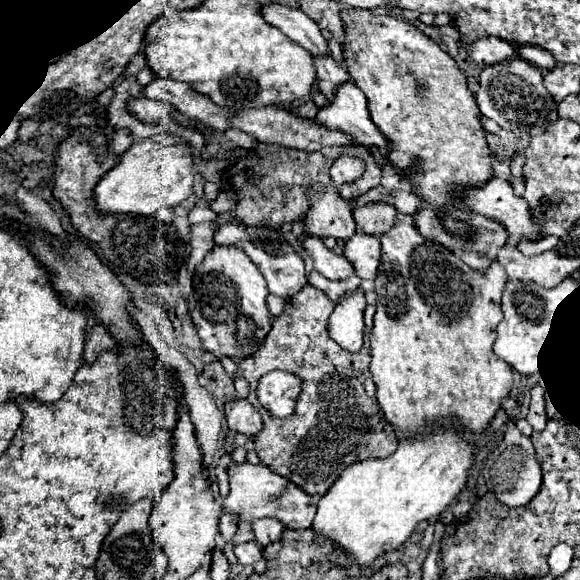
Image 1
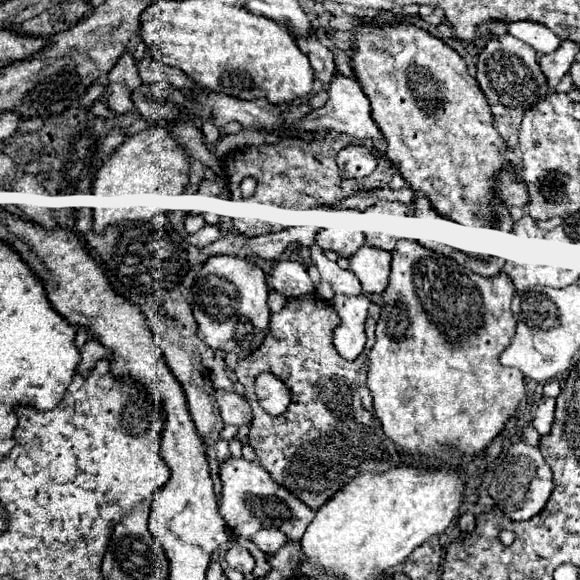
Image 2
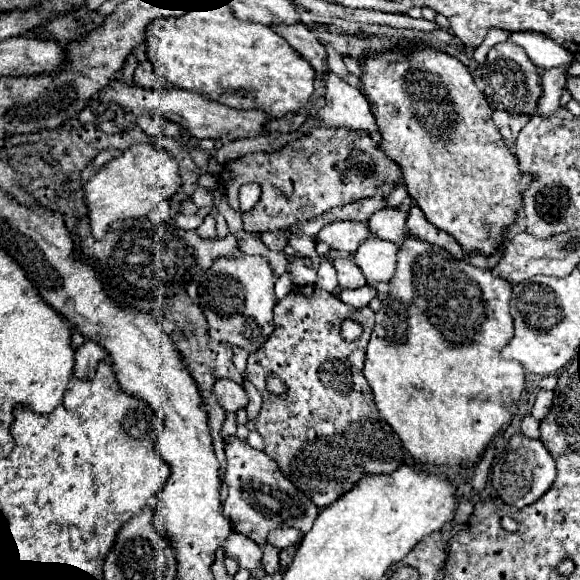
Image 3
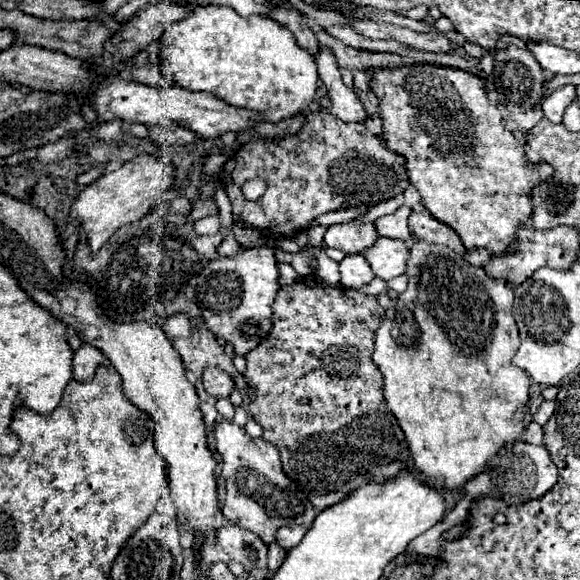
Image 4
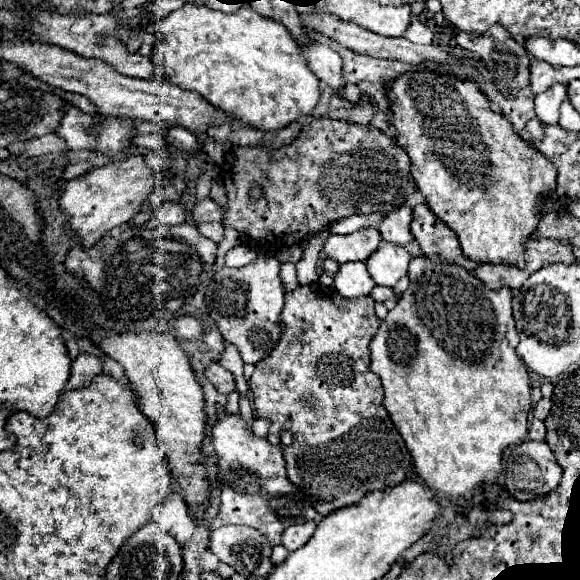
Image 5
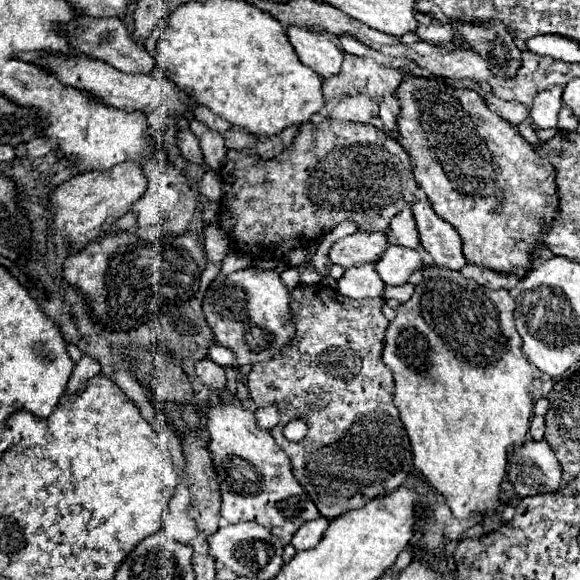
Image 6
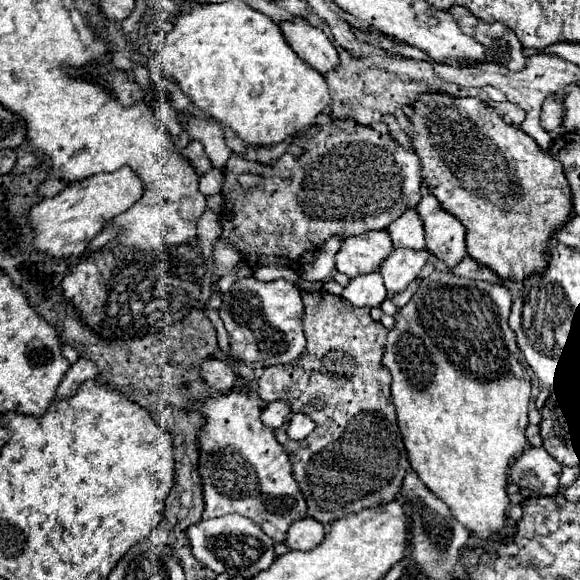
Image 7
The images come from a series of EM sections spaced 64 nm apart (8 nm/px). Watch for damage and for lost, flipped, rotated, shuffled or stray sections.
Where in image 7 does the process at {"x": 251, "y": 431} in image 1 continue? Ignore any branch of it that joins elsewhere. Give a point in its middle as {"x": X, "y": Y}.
{"x": 220, "y": 376}

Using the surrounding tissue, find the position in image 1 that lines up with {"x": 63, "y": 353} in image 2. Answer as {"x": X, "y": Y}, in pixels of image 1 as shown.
{"x": 66, "y": 345}

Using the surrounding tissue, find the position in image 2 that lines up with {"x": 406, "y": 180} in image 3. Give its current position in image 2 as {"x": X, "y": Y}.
{"x": 408, "y": 172}

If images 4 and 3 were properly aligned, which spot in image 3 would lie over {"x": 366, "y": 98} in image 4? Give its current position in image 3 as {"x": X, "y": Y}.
{"x": 367, "y": 99}

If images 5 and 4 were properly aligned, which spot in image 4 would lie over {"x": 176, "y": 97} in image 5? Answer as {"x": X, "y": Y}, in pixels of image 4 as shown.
{"x": 184, "y": 99}

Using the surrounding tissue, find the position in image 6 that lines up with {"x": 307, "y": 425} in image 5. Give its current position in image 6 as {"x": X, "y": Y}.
{"x": 311, "y": 423}

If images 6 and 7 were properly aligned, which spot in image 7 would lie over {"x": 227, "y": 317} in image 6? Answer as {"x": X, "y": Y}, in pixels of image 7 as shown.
{"x": 241, "y": 322}

